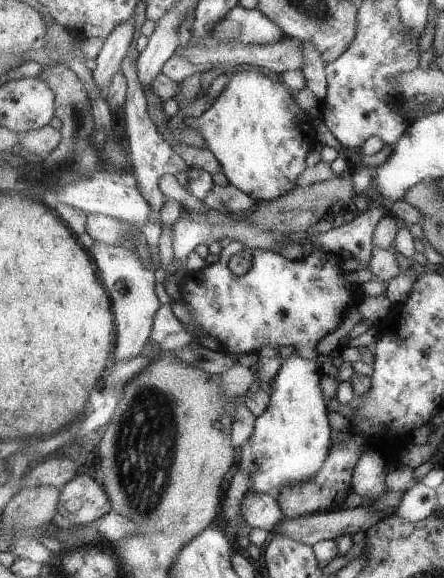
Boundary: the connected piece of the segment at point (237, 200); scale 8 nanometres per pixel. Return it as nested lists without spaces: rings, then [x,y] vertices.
[[[231,183],[226,186],[215,185],[203,200],[206,207],[230,215],[254,209],[256,202],[253,197],[250,197],[246,192],[239,190]]]

